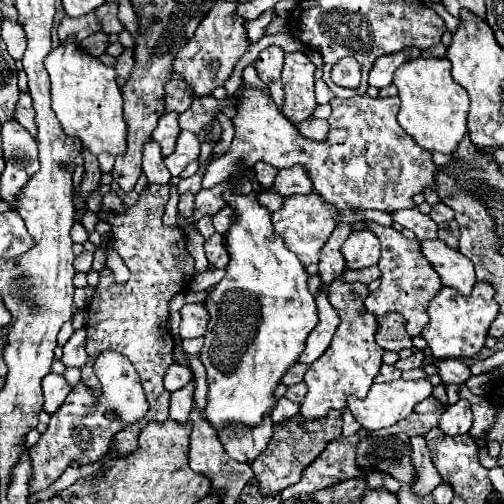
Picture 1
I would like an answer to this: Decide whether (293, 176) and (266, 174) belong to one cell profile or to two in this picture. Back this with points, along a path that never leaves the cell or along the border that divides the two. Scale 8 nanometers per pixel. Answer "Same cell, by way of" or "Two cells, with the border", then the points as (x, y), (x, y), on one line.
Two cells, with the border (269, 191), (275, 185), (275, 180), (278, 176), (279, 170)

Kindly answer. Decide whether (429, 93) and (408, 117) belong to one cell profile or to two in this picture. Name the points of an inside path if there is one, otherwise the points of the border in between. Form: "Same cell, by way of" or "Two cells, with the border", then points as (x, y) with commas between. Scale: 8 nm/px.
Same cell, by way of (416, 101)

